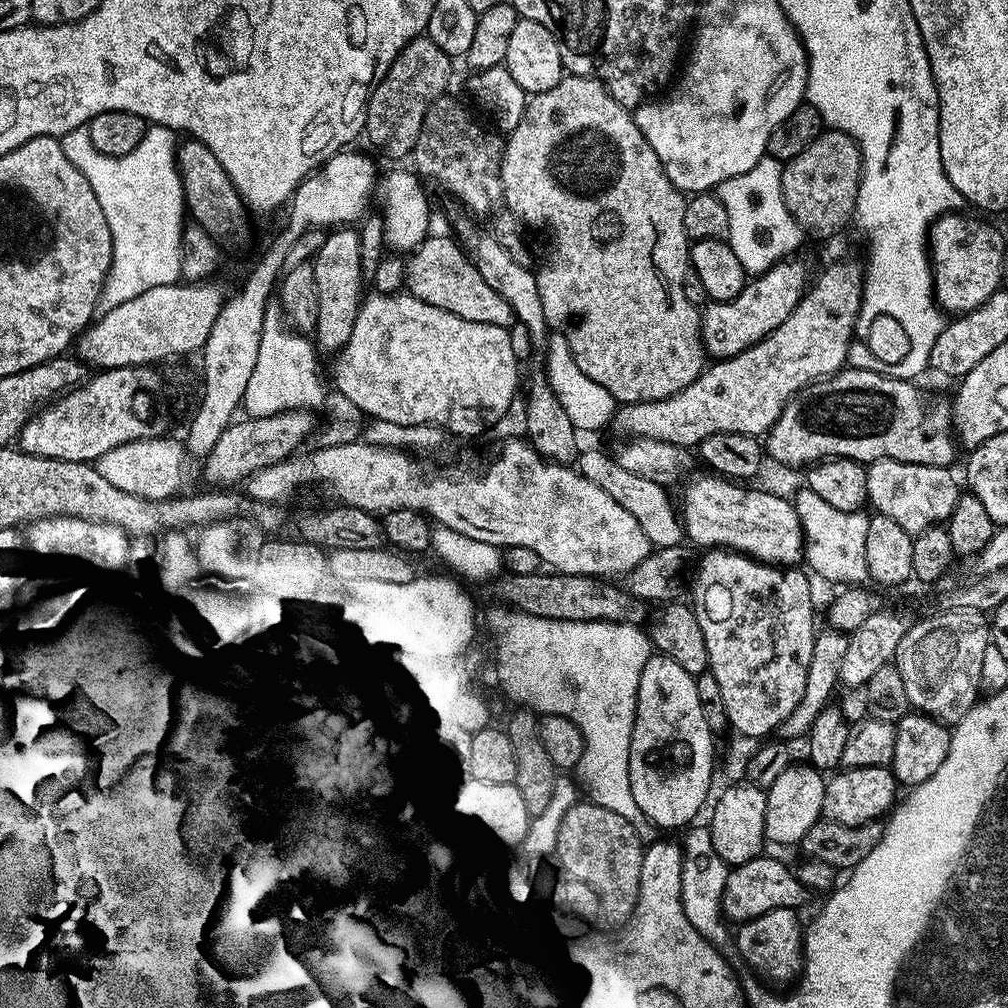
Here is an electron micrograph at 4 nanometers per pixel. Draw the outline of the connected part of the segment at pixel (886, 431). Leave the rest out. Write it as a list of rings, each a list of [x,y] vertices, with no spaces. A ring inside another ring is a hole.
[[[849,367],[827,376],[825,380],[808,384],[788,401],[778,422],[774,422],[774,426],[767,432],[767,455],[793,466],[812,466],[829,458],[858,460],[865,466],[873,460],[897,460],[939,468],[955,465],[958,441],[952,427],[951,407],[944,403],[932,404],[928,408],[927,402],[912,384],[915,383],[898,380],[892,374]]]

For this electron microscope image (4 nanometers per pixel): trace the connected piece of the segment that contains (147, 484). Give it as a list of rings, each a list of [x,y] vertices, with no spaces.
[[[168,434],[146,436],[114,446],[112,450],[106,450],[94,466],[112,486],[118,486],[120,490],[151,500],[165,500],[168,496],[177,495],[179,488],[176,487],[184,480],[186,460],[185,445],[179,439],[171,440],[170,437]]]

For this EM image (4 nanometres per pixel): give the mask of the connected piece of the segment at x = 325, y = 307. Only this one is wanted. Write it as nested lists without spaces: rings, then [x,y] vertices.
[[[340,226],[329,231],[311,263],[314,278],[318,281],[318,322],[314,340],[321,353],[335,354],[346,346],[346,342],[350,342],[350,334],[354,334],[354,322],[366,292],[359,231],[352,226]]]

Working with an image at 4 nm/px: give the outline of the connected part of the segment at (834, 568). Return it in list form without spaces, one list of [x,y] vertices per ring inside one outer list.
[[[807,488],[796,492],[794,503],[804,530],[807,567],[822,579],[840,584],[839,586],[856,586],[865,583],[869,579],[866,566],[868,516],[861,511],[837,510]]]

